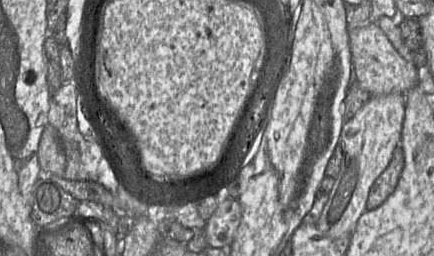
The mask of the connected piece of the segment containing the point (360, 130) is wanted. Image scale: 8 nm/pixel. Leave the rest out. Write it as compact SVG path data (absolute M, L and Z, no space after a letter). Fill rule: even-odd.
M393 92L373 96L341 131L342 163L327 203L317 222L326 236L339 238L352 235L361 215L367 210L367 199L376 179L389 165L401 140L405 116L405 93Z

